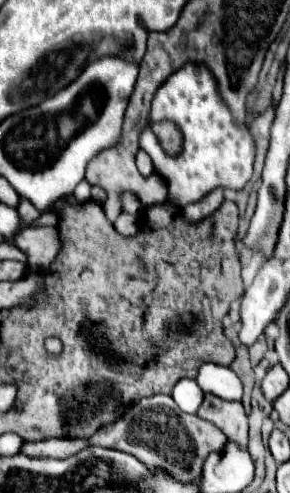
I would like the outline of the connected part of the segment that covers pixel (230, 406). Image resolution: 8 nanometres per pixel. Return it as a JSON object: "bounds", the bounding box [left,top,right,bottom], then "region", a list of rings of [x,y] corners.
{"bounds":[198,395,248,449],"region":[[[206,395],[198,413],[204,421],[214,423],[222,433],[228,437],[228,441],[234,441],[242,449],[248,445],[248,419],[244,413],[244,407],[240,401],[224,401],[214,395]]]}

